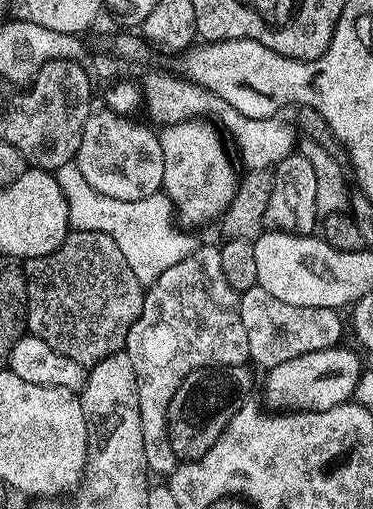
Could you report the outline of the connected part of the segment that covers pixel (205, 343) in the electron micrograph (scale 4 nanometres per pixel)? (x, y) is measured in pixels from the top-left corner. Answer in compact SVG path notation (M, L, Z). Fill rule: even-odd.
M199 244L198 248L192 251L192 255L168 267L168 271L160 275L160 279L148 286L145 294L140 315L136 323L132 323L132 331L128 331L124 351L128 359L132 359L132 367L136 370L140 431L144 431L144 459L147 470L151 474L169 475L180 463L180 458L172 451L172 443L166 434L166 412L172 395L176 395L180 383L184 383L184 379L192 371L206 369L209 365L246 365L250 361L248 335L244 332L244 319L240 319L240 294L228 287L228 279L224 279L224 271L220 271L220 248L217 244Z

